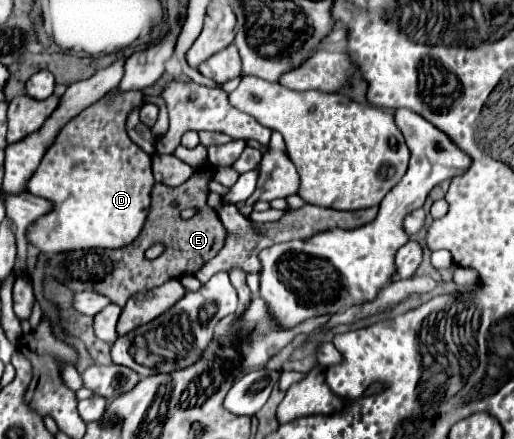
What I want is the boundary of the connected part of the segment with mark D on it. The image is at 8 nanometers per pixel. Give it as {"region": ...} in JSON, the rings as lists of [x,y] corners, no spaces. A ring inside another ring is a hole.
{"region":[[[128,91],[128,93],[116,93],[106,95],[92,107],[84,109],[78,117],[74,117],[58,135],[56,143],[48,147],[40,167],[28,181],[28,191],[32,195],[44,197],[54,203],[54,209],[50,215],[44,215],[36,219],[28,227],[28,239],[30,243],[40,249],[42,253],[64,253],[64,251],[80,251],[80,249],[120,249],[126,247],[140,235],[146,217],[148,207],[152,203],[152,157],[142,151],[126,133],[126,121],[128,115],[134,109],[140,109],[144,105],[144,93],[142,91]]]}

